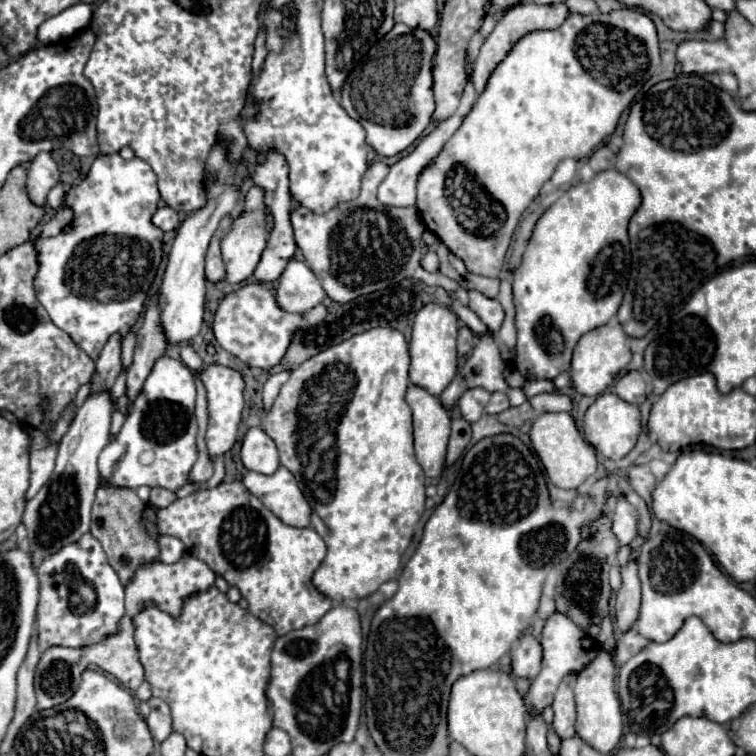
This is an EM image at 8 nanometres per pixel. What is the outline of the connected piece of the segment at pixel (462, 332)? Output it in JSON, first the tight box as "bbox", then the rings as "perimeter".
{"bbox":[457,329,475,357],"perimeter":[[[459,329],[459,337],[457,337],[457,353],[459,353],[459,357],[467,355],[473,347],[475,347],[475,335],[471,333],[471,329]]]}

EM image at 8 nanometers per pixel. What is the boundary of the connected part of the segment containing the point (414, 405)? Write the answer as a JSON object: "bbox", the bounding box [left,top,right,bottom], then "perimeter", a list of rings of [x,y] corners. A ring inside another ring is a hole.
{"bbox":[405,385,451,479],"perimeter":[[[409,385],[405,393],[405,401],[413,411],[413,429],[415,429],[415,455],[421,463],[425,475],[429,479],[439,479],[443,467],[445,467],[445,455],[447,455],[447,441],[451,433],[451,417],[447,409],[441,405],[441,399],[431,395],[427,389],[419,385]]]}

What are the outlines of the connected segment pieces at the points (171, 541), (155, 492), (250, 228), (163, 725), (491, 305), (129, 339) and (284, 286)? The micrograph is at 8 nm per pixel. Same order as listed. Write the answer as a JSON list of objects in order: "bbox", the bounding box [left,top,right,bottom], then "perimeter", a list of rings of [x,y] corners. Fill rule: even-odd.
[{"bbox":[157,535,185,563],"perimeter":[[[161,535],[157,539],[157,545],[159,545],[159,557],[163,559],[163,563],[175,563],[185,553],[183,543],[171,535]]]},{"bbox":[149,489,175,507],"perimeter":[[[151,489],[151,499],[149,503],[155,507],[167,507],[169,503],[175,501],[175,493],[167,489]]]},{"bbox":[221,185,269,283],"perimeter":[[[253,185],[243,199],[243,211],[233,219],[229,231],[221,239],[221,253],[223,253],[225,267],[227,267],[227,283],[247,281],[253,275],[253,271],[261,259],[261,253],[267,245],[267,237],[269,237],[267,207],[265,207],[263,199],[265,199],[265,191],[259,185]]]},{"bbox":[145,697,173,743],"perimeter":[[[151,697],[147,703],[149,703],[149,707],[151,707],[149,717],[145,719],[145,721],[147,721],[147,727],[149,727],[151,735],[153,735],[153,739],[155,739],[157,743],[163,743],[163,741],[171,735],[171,723],[173,723],[173,719],[171,719],[171,709],[169,709],[169,705],[167,705],[163,699],[159,699],[159,697]]]},{"bbox":[469,291,503,331],"perimeter":[[[469,291],[469,309],[475,311],[491,331],[499,331],[503,321],[503,307],[497,299],[485,297],[481,291]]]},{"bbox":[123,329,137,367],"perimeter":[[[131,329],[131,331],[125,335],[125,339],[123,339],[123,367],[129,367],[129,365],[131,365],[135,339],[137,339],[137,335],[135,335],[135,331],[133,331],[133,329]]]},{"bbox":[277,259,325,313],"perimeter":[[[291,259],[279,277],[277,287],[277,305],[289,313],[305,313],[311,307],[319,305],[325,297],[325,291],[309,269],[307,263]]]}]

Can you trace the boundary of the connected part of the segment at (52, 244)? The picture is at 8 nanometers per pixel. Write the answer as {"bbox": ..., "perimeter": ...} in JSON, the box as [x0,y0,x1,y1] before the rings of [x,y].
{"bbox":[33,153,163,361],"perimeter":[[[119,153],[99,155],[87,177],[65,195],[65,205],[73,209],[73,219],[67,229],[55,237],[37,237],[35,241],[39,269],[33,287],[37,299],[47,309],[51,321],[63,329],[93,361],[99,359],[109,335],[115,331],[125,335],[143,311],[147,291],[163,255],[163,231],[151,223],[157,203],[157,177],[143,159],[133,157],[131,161],[125,161]]]}

